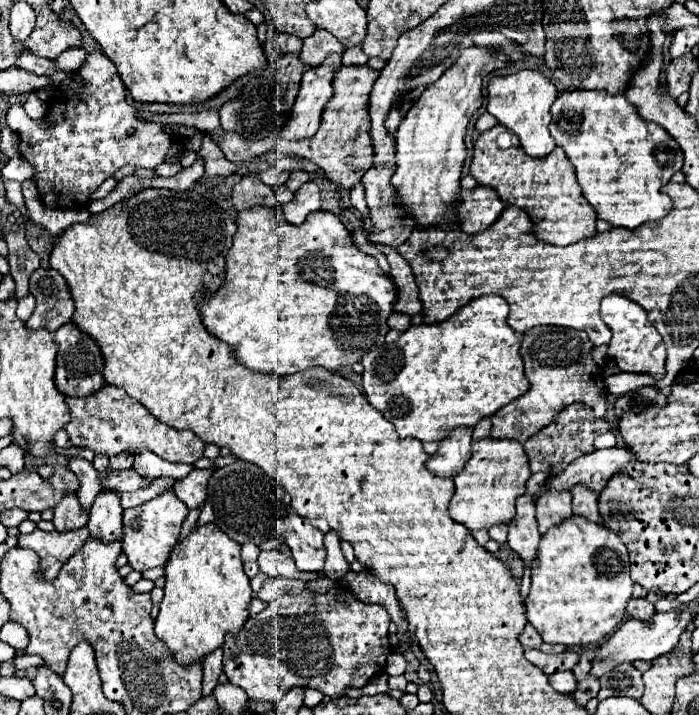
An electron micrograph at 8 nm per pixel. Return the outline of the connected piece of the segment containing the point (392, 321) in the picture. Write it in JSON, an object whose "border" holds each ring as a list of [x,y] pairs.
{"border":[[[394,311],[394,313],[392,313],[392,317],[388,319],[388,325],[390,325],[390,329],[396,329],[396,331],[406,331],[406,329],[410,327],[410,319],[412,319],[410,315]]]}

